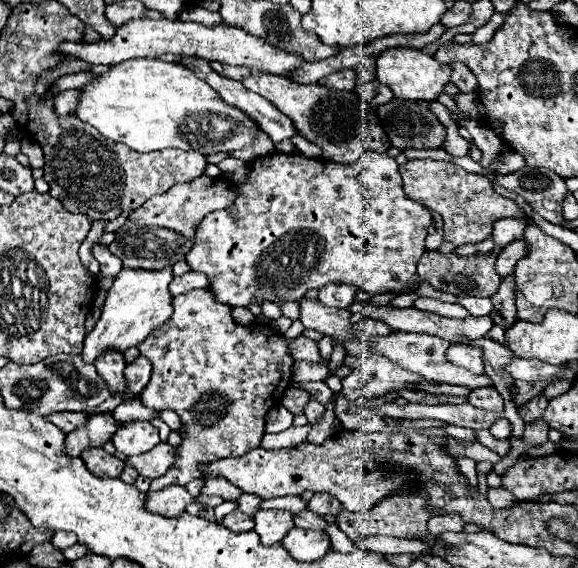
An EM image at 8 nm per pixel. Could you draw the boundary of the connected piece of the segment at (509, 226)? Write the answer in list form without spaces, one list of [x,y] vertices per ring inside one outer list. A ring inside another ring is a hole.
[[[506,217],[506,219],[496,221],[494,233],[492,233],[494,243],[506,247],[508,243],[512,243],[512,241],[516,241],[516,239],[520,239],[524,235],[526,225],[528,225],[526,217]]]

